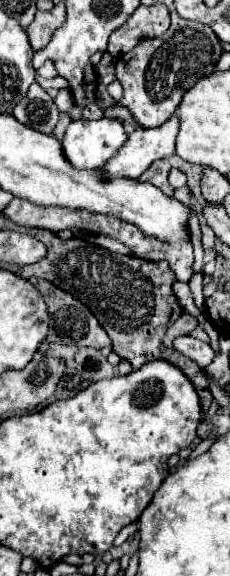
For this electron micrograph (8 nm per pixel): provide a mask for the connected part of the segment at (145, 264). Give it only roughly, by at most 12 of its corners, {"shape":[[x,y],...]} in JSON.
{"shape":[[19,229],[47,255],[23,265],[97,315],[135,369],[177,365],[203,417],[213,395],[195,361],[163,345],[183,313],[167,261]]}

